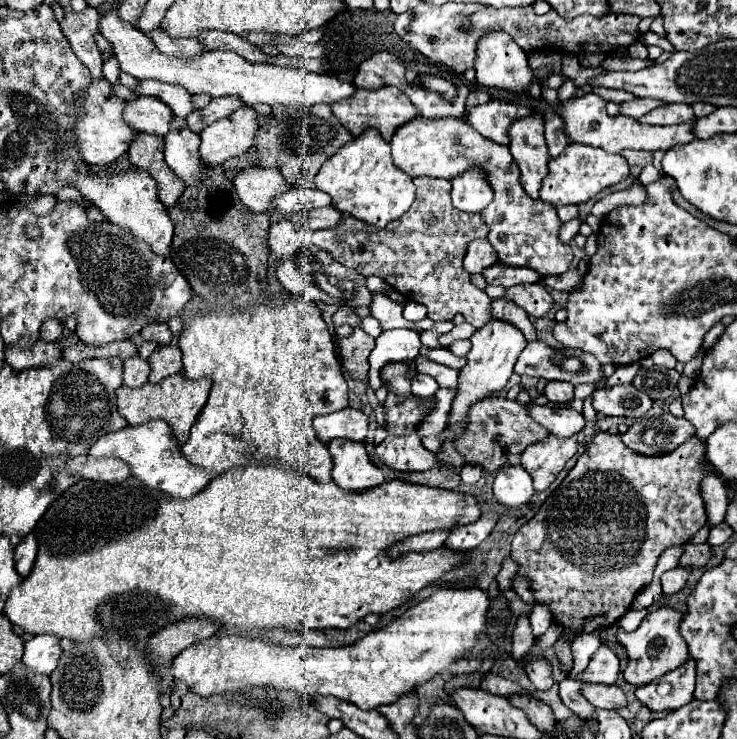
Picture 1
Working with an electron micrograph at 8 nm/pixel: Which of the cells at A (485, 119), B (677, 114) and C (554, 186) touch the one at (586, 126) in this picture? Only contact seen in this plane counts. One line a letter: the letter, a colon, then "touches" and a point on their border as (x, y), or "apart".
A: apart
B: touches (663, 125)
C: touches (596, 146)

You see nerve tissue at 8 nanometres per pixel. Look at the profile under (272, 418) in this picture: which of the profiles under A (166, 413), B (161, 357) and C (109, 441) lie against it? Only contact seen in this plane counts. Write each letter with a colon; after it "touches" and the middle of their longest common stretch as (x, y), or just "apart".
A: touches (203, 405)
B: touches (181, 357)
C: touches (194, 464)

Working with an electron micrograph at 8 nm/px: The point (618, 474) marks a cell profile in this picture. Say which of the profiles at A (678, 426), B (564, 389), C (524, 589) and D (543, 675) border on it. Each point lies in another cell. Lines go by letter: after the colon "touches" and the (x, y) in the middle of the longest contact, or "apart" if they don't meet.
A: touches (659, 454)
B: apart
C: touches (530, 585)
D: apart

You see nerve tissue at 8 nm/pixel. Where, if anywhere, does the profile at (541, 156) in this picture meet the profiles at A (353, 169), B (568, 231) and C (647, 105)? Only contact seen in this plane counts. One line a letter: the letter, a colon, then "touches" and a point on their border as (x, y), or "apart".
A: apart
B: apart
C: apart

